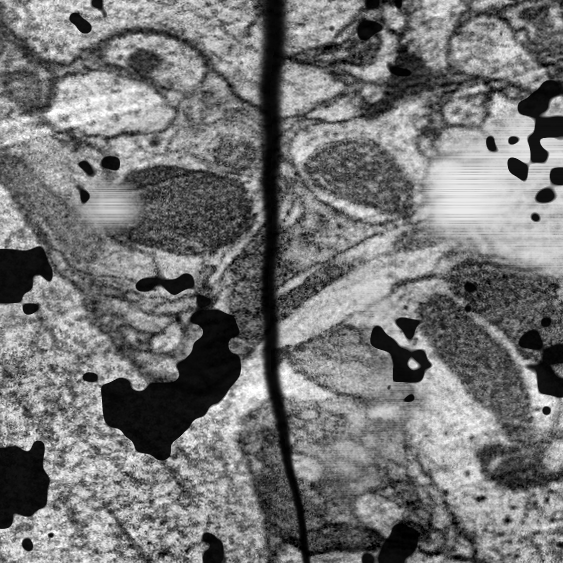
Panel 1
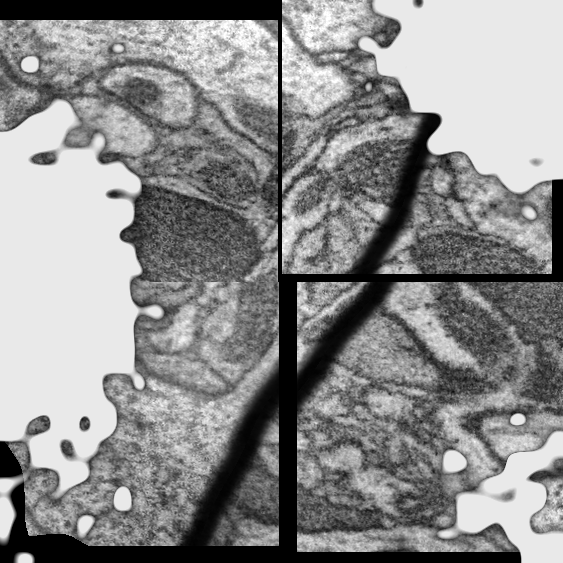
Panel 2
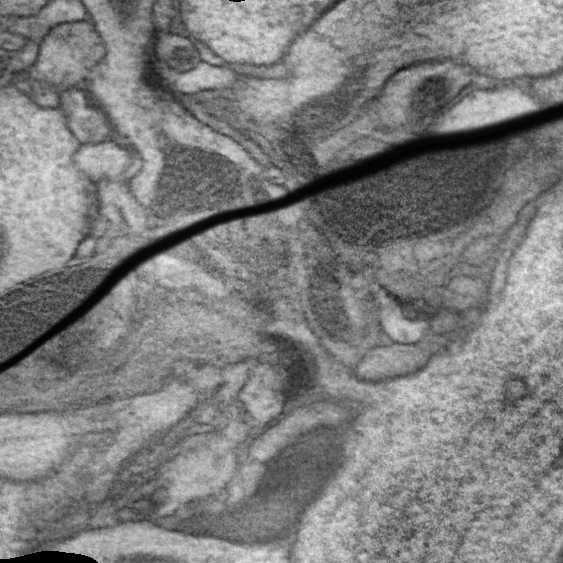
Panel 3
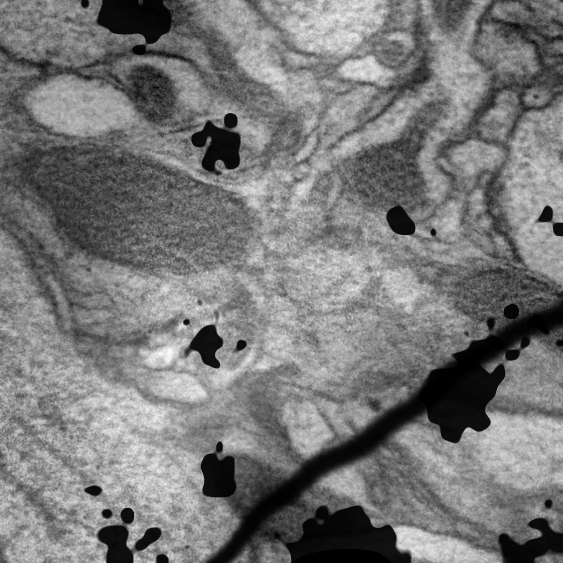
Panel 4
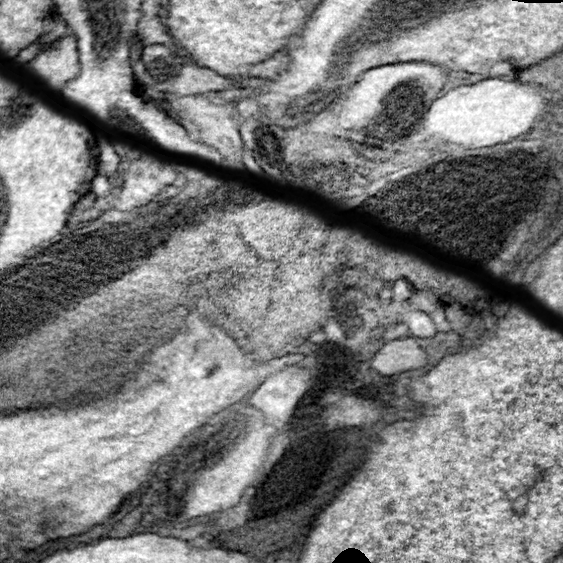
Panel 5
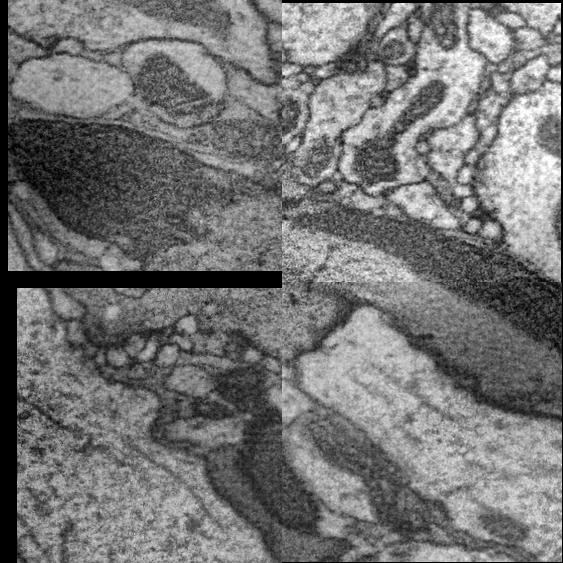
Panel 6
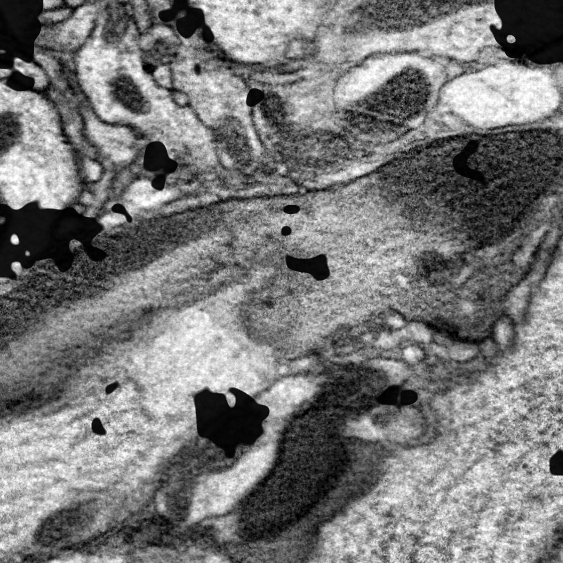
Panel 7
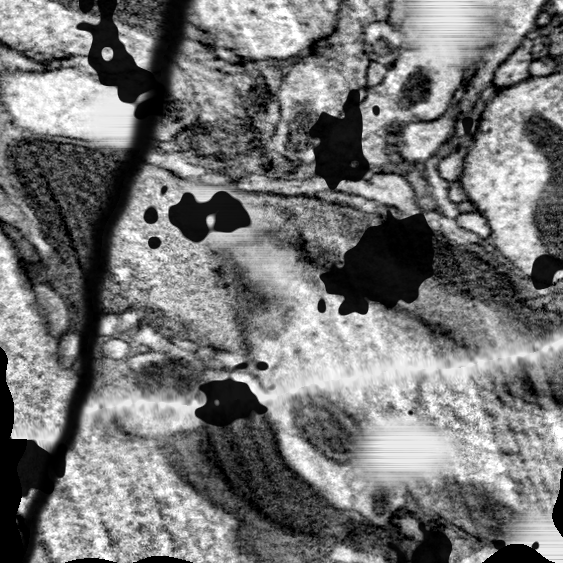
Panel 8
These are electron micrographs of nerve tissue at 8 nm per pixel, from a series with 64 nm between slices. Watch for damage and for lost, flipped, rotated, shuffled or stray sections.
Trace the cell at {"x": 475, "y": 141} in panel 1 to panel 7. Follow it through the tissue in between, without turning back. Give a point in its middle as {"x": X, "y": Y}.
{"x": 117, "y": 145}

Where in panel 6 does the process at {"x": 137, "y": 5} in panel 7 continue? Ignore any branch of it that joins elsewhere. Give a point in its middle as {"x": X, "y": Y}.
{"x": 415, "y": 25}

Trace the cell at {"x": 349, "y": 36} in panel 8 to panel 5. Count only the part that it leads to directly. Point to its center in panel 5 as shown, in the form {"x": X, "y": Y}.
{"x": 208, "y": 120}

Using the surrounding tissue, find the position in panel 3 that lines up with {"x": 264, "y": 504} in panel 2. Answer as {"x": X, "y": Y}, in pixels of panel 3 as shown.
{"x": 262, "y": 523}

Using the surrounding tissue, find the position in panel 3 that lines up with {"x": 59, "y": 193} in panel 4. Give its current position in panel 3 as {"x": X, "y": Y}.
{"x": 497, "y": 161}

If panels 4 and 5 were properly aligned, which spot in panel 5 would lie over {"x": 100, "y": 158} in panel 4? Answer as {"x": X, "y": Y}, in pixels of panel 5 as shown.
{"x": 457, "y": 172}

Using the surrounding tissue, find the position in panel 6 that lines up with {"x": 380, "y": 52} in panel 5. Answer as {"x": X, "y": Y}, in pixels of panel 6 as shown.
{"x": 183, "y": 26}

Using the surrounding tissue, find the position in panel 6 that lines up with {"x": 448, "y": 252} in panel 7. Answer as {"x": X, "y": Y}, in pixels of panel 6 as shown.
{"x": 122, "y": 241}

